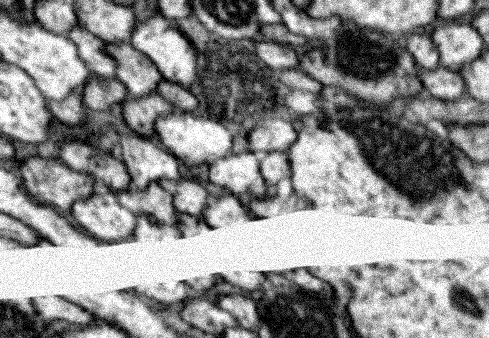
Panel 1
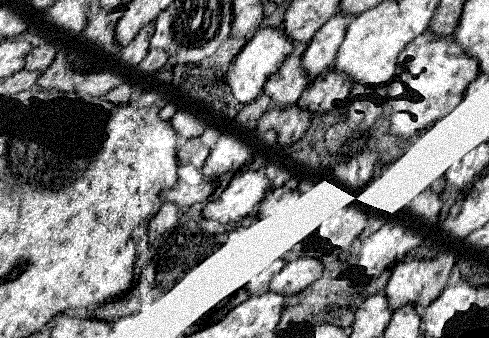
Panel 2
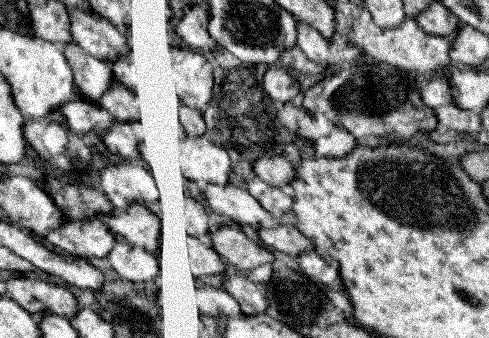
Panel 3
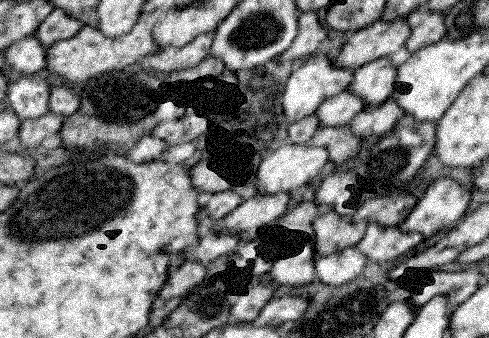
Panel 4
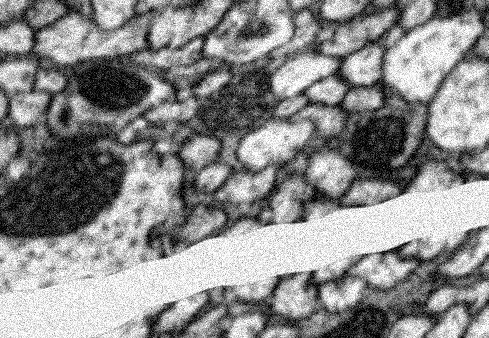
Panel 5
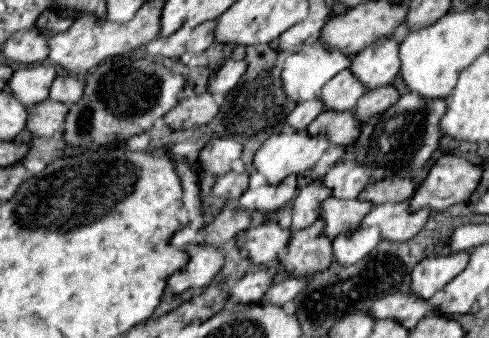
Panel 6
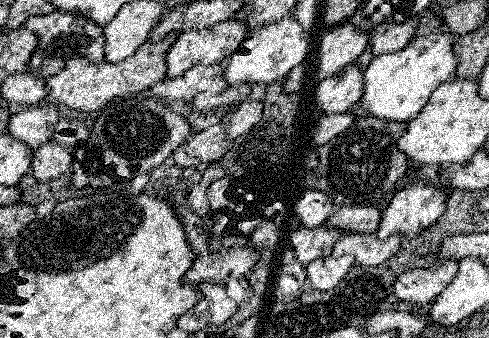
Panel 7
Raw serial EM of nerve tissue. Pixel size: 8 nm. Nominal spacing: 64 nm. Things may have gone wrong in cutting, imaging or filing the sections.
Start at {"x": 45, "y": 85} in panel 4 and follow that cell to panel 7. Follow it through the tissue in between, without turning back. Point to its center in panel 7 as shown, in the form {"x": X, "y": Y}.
{"x": 35, "y": 127}

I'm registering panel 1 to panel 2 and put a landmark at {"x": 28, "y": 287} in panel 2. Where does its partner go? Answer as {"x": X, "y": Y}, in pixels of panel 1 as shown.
{"x": 456, "y": 327}

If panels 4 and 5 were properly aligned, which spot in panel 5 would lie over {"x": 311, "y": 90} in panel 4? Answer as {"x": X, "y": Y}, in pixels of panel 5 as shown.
{"x": 307, "y": 71}

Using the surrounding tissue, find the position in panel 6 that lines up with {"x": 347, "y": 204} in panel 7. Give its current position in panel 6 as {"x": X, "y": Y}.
{"x": 374, "y": 184}

